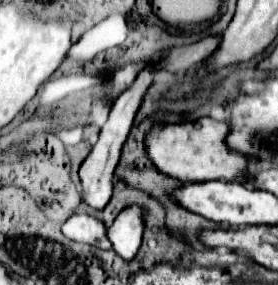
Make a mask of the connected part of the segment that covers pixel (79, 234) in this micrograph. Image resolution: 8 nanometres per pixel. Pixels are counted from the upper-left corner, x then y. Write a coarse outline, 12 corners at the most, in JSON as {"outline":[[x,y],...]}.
{"outline":[[71,216],[63,234],[109,250],[107,226],[95,216]]}

